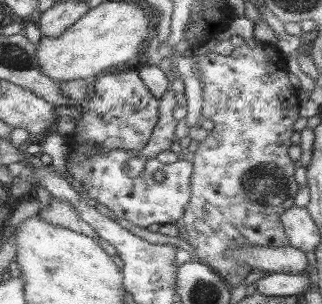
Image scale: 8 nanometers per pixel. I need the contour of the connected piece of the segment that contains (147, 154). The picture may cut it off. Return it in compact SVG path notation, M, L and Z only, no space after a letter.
M169 89L160 97L159 123L155 124L148 141L146 141L146 145L136 152L137 157L143 162L146 159L154 158L161 151L166 151L176 139L174 136L176 120L172 118L172 110L177 104L173 94L174 92Z

